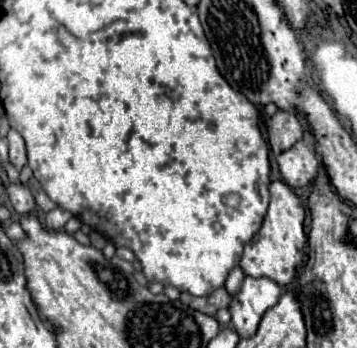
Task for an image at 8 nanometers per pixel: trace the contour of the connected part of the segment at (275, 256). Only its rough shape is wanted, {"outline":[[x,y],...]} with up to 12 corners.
{"outline":[[284,181],[240,267],[292,283],[304,259],[304,207]]}

